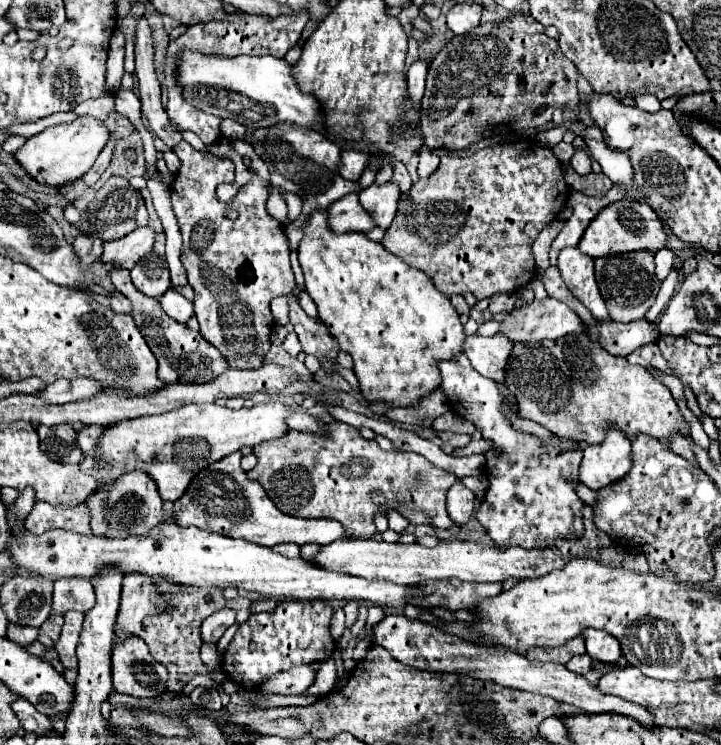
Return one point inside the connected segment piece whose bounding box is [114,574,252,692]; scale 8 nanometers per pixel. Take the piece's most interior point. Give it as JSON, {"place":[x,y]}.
{"place":[166,616]}

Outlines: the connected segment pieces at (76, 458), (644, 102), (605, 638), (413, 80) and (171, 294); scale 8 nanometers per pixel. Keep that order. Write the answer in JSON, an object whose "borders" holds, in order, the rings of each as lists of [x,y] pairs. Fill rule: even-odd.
{"borders":[[[[70,424],[58,426],[38,426],[40,450],[48,454],[48,458],[62,464],[78,464],[82,460],[82,450],[76,444],[76,430]]],[[[640,96],[640,98],[636,100],[636,106],[638,106],[640,110],[644,110],[644,112],[658,112],[658,110],[662,110],[660,100],[654,98],[654,96]]],[[[584,630],[582,636],[586,640],[586,652],[592,660],[614,664],[622,656],[618,640],[612,638],[610,634],[606,634],[602,630]]],[[[416,60],[408,72],[406,72],[406,78],[408,78],[408,90],[410,90],[410,96],[414,102],[420,102],[422,96],[424,96],[424,82],[426,82],[426,70],[428,70],[428,64],[424,60]]],[[[168,290],[162,298],[160,298],[160,304],[164,308],[164,312],[174,318],[176,322],[188,322],[188,318],[194,314],[194,306],[192,302],[188,302],[182,294],[178,294],[176,290]]]]}

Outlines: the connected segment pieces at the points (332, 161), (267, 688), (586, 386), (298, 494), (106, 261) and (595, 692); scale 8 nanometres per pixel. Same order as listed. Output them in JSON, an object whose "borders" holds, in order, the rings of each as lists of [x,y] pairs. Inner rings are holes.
{"borders":[[[[292,124],[260,128],[252,132],[250,144],[254,146],[258,158],[266,162],[272,186],[282,186],[288,192],[302,198],[302,216],[288,228],[284,228],[290,240],[290,250],[298,248],[302,240],[302,226],[316,212],[316,206],[318,210],[326,210],[336,198],[342,198],[350,192],[360,192],[360,186],[356,182],[348,182],[338,174],[340,156],[334,154],[334,150],[340,150],[340,146],[326,140],[316,130],[304,130],[304,126],[292,126]]],[[[294,666],[280,674],[264,678],[258,692],[262,694],[302,694],[314,682],[316,672],[310,666]]],[[[568,334],[556,340],[542,340],[530,344],[514,344],[508,368],[506,386],[516,396],[520,406],[520,418],[534,420],[548,428],[556,436],[572,438],[586,444],[604,442],[604,432],[608,428],[620,430],[630,440],[638,434],[648,434],[670,448],[670,438],[676,434],[688,436],[690,424],[682,418],[678,404],[674,402],[670,390],[650,376],[642,366],[632,366],[626,358],[608,354],[602,346],[594,344],[586,334]]],[[[330,422],[324,434],[304,434],[288,430],[284,438],[268,440],[254,446],[254,454],[258,458],[258,466],[248,472],[248,478],[260,482],[268,498],[284,514],[296,518],[332,518],[338,520],[348,530],[348,534],[352,534],[352,538],[372,538],[376,534],[372,518],[376,512],[384,512],[384,508],[372,502],[372,492],[380,492],[386,496],[388,508],[396,508],[412,524],[430,524],[438,528],[452,526],[452,520],[446,514],[446,492],[456,482],[456,476],[436,468],[416,452],[384,452],[376,444],[376,440],[364,440],[354,426]]],[[[148,226],[138,228],[120,240],[104,242],[100,262],[106,274],[110,274],[114,268],[132,270],[152,250],[152,246],[154,246],[154,230]]],[[[390,614],[386,616],[382,622],[378,622],[376,626],[372,626],[372,640],[376,646],[382,646],[386,650],[390,650],[392,658],[396,658],[398,662],[404,662],[406,666],[414,666],[416,670],[428,670],[428,672],[454,672],[454,674],[468,674],[472,678],[480,678],[480,680],[488,680],[500,686],[508,686],[514,690],[526,690],[526,692],[534,692],[534,694],[544,694],[550,696],[558,702],[566,702],[572,704],[588,714],[602,714],[602,712],[612,712],[612,714],[624,714],[630,716],[634,720],[638,720],[640,724],[654,728],[652,722],[652,714],[638,706],[632,704],[628,700],[622,700],[618,696],[606,696],[602,694],[596,686],[590,686],[588,680],[580,674],[574,674],[570,670],[566,670],[566,666],[556,664],[556,662],[528,662],[524,656],[514,654],[510,650],[502,650],[502,652],[490,652],[488,648],[474,644],[474,642],[466,642],[458,636],[446,634],[440,628],[420,622],[420,620],[410,620],[406,616],[400,614]]]]}

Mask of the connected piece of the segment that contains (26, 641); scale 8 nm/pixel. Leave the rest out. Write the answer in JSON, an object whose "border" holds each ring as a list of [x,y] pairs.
{"border":[[[8,626],[8,638],[20,646],[30,646],[38,638],[36,628],[18,628],[18,626]]]}

